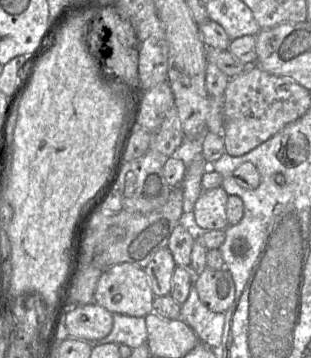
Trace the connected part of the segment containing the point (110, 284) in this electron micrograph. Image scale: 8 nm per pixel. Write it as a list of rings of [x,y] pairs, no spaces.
[[[120,263],[103,270],[94,302],[111,313],[145,317],[153,311],[155,295],[144,269]]]

